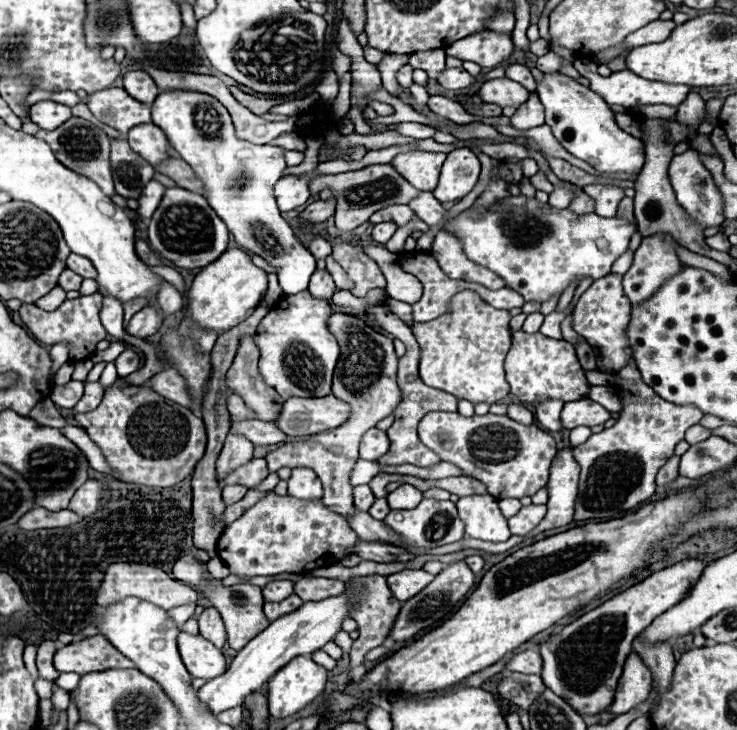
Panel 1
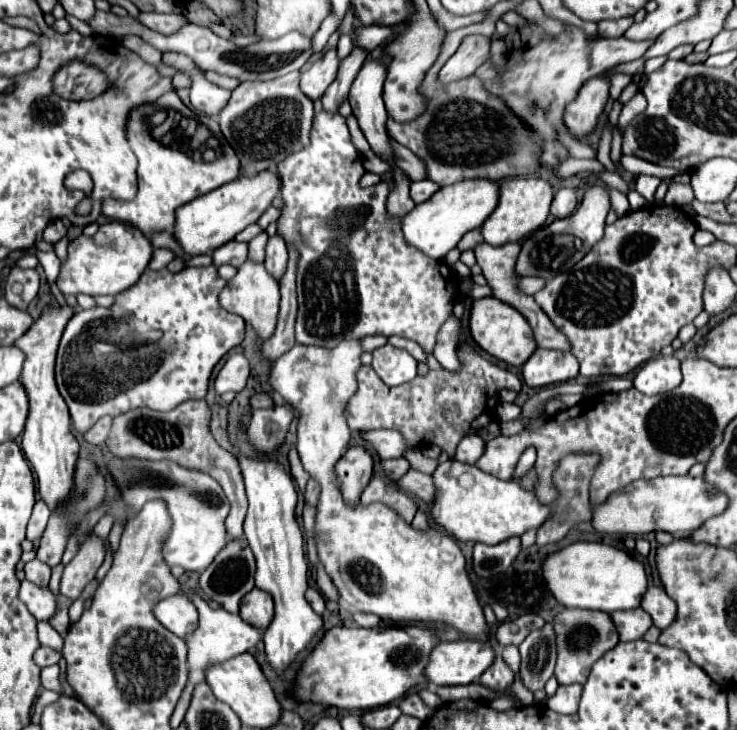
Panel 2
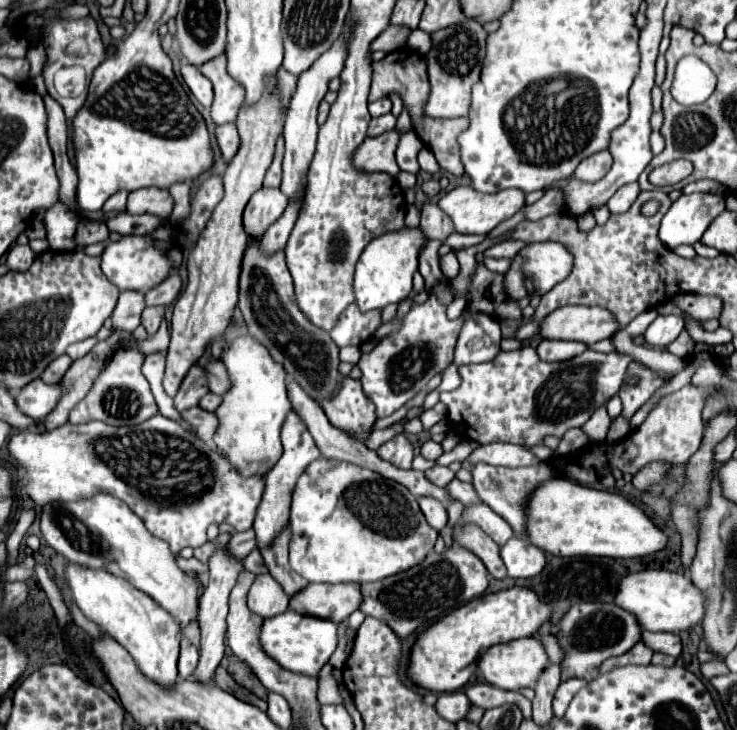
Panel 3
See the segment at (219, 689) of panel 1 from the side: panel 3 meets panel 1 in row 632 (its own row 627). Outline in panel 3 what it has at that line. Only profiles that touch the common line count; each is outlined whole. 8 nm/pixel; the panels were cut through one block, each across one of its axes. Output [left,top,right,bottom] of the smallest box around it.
[258,610,338,678]

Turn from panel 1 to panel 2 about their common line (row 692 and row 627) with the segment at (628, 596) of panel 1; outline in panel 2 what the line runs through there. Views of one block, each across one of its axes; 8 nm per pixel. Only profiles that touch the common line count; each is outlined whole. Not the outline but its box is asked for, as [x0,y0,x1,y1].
[554,608,618,684]

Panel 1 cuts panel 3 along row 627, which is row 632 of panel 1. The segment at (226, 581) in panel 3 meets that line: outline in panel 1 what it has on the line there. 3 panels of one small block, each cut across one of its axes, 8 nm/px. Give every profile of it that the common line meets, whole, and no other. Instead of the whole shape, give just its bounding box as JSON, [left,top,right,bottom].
[198,608,226,648]

